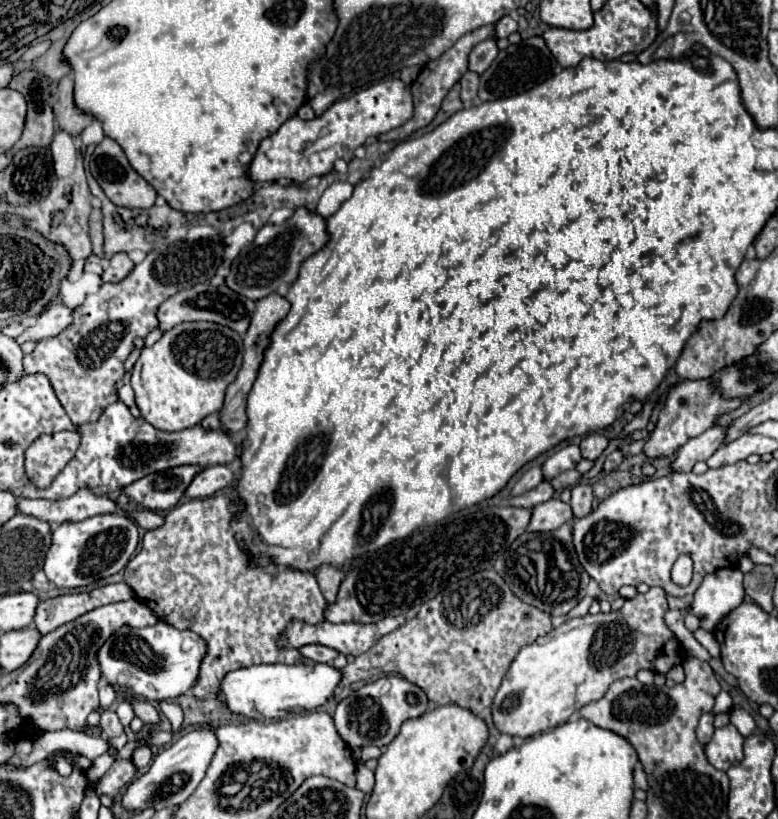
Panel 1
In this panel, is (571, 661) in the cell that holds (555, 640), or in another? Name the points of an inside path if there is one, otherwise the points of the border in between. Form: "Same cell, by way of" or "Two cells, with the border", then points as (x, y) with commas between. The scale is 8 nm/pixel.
Same cell, by way of (569, 650)

